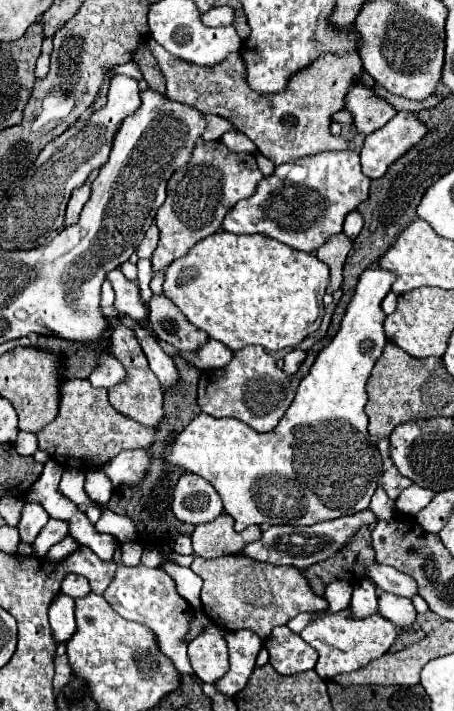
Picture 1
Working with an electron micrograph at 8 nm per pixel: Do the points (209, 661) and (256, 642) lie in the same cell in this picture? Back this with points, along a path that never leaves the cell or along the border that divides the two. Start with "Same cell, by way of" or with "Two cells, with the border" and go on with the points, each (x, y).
Two cells, with the border (215, 684), (230, 670), (229, 649), (224, 639), (224, 631)

